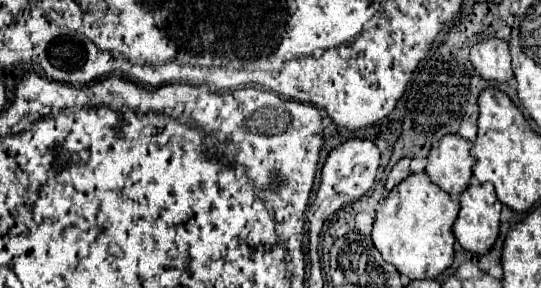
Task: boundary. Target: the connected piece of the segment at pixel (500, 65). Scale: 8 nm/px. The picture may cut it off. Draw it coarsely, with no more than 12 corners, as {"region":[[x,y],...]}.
{"region":[[488,38],[470,50],[486,80],[512,78],[508,44]]}

